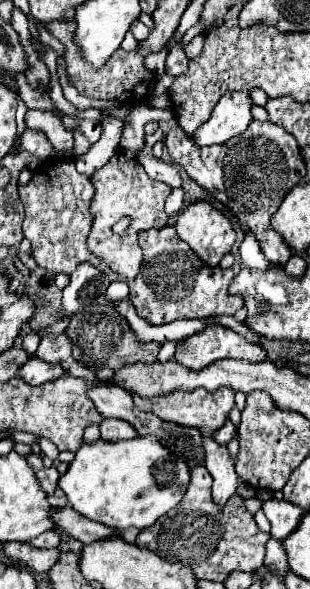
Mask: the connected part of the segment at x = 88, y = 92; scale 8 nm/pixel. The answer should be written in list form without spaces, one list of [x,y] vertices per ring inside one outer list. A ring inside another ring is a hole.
[[[66,20],[66,22],[48,22],[46,28],[66,46],[66,66],[68,66],[68,78],[70,84],[76,86],[76,90],[86,96],[86,98],[94,98],[94,100],[118,100],[122,104],[134,104],[134,102],[142,102],[148,96],[148,86],[154,80],[154,72],[150,72],[144,64],[144,56],[138,52],[126,52],[126,50],[118,50],[114,52],[114,56],[102,66],[102,68],[94,68],[90,66],[90,62],[86,62],[82,58],[82,52],[78,50],[78,46],[74,46],[74,28],[76,22],[74,20]]]

